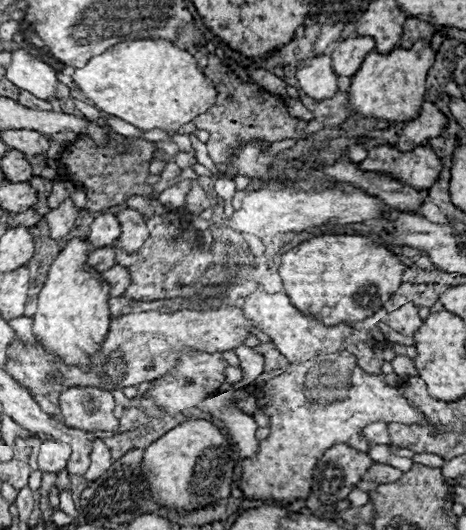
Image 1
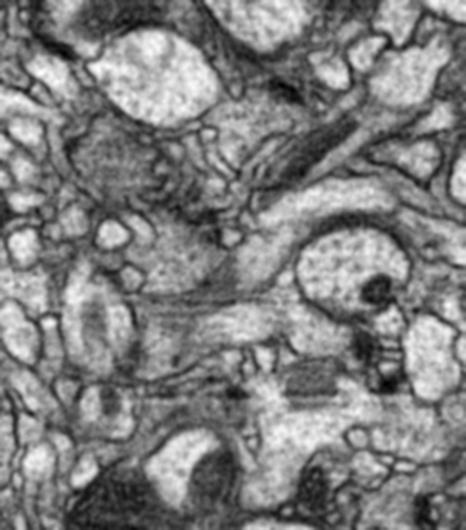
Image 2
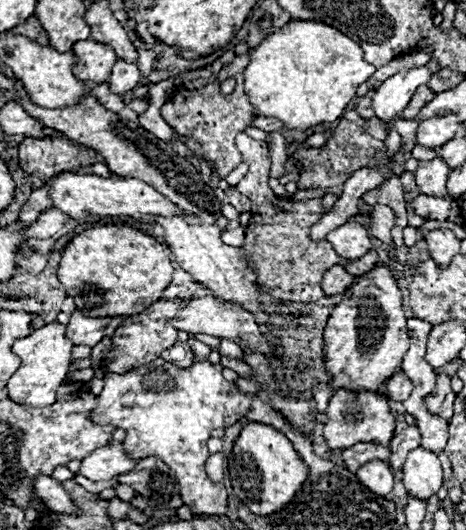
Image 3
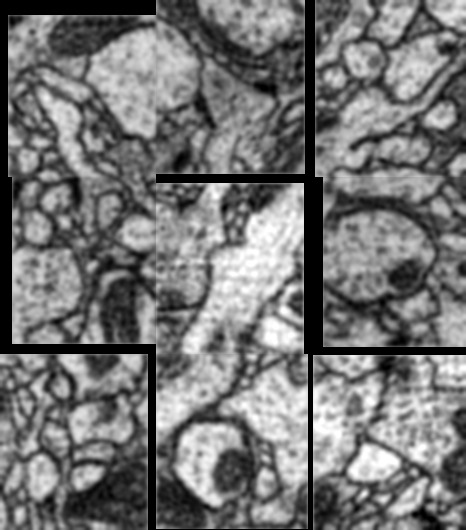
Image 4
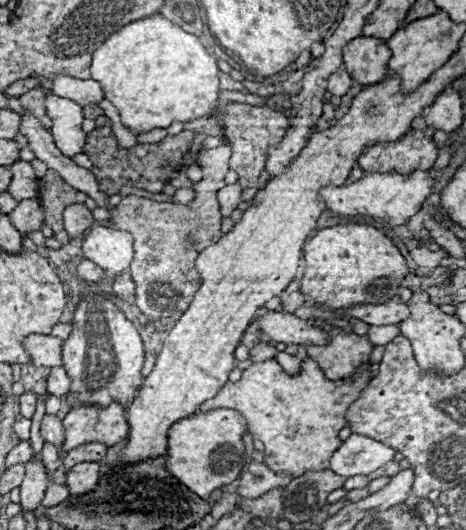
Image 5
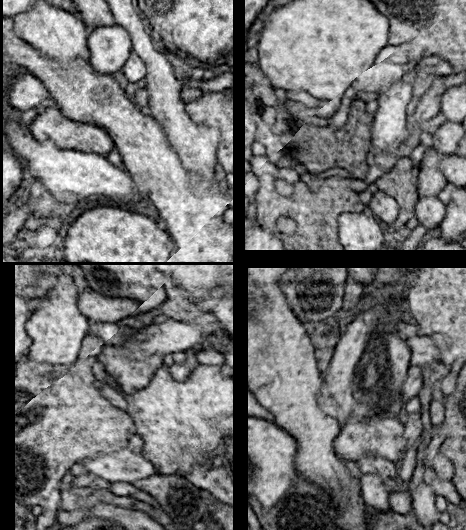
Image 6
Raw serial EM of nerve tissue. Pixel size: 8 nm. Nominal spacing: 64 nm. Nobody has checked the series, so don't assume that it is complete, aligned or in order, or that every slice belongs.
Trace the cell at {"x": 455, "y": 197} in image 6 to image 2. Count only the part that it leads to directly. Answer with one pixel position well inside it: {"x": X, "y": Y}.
{"x": 25, "y": 247}

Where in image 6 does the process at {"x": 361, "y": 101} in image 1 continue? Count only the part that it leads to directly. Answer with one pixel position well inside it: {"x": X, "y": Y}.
{"x": 61, "y": 36}

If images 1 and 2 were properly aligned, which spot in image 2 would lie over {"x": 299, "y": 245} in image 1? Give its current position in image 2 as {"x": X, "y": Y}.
{"x": 317, "y": 240}

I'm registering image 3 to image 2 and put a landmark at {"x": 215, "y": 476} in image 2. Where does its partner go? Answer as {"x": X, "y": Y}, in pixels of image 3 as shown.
{"x": 247, "y": 479}

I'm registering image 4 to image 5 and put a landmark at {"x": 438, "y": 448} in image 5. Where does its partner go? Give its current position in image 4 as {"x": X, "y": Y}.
{"x": 448, "y": 460}

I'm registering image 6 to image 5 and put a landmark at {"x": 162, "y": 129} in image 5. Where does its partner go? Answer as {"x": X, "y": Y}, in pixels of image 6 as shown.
{"x": 319, "y": 99}

